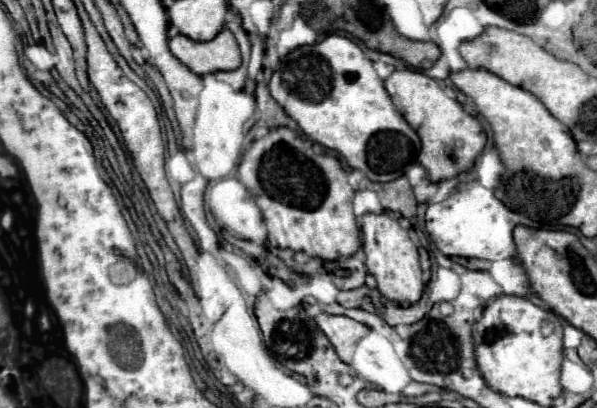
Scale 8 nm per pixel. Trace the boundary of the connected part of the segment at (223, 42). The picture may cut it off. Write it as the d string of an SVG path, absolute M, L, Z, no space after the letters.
M222 29L216 39L206 43L176 35L170 39L170 51L196 75L234 71L240 67L240 49L236 37L228 29Z

